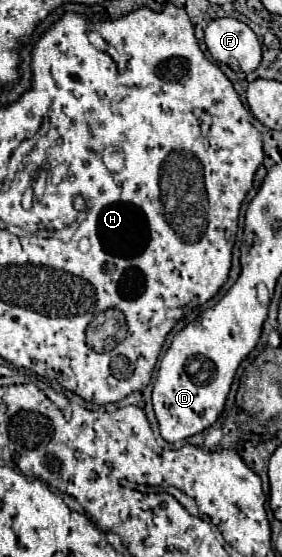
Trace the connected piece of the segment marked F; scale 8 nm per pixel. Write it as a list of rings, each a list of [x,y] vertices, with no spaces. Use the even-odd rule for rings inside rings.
[[[213,19],[205,27],[205,45],[219,63],[227,63],[235,71],[251,73],[261,61],[257,35],[239,19]]]

